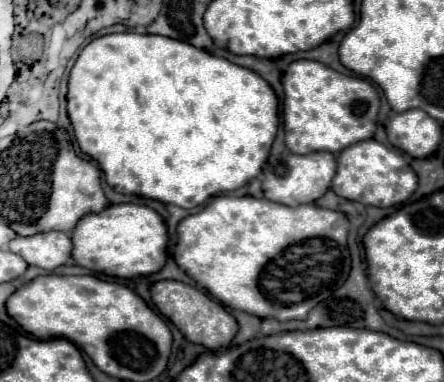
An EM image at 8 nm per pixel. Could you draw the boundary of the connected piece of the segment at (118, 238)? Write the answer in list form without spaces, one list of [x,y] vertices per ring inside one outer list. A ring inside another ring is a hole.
[[[136,203],[108,205],[98,215],[86,215],[72,231],[72,259],[90,271],[104,273],[118,279],[134,279],[158,273],[166,263],[168,231],[162,217],[146,207]]]

